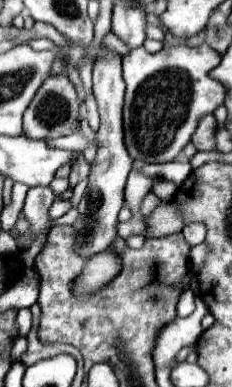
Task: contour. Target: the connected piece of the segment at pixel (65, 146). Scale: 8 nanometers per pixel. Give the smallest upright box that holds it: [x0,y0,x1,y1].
[45,132,89,152]

